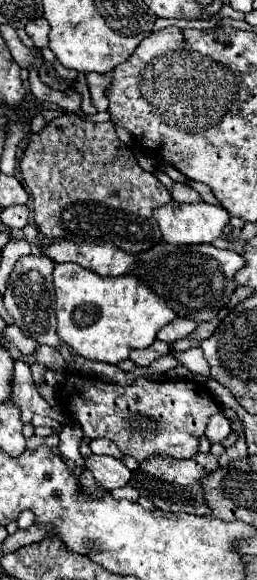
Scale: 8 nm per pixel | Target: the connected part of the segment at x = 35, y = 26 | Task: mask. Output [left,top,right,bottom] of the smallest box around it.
[26,18,50,50]

